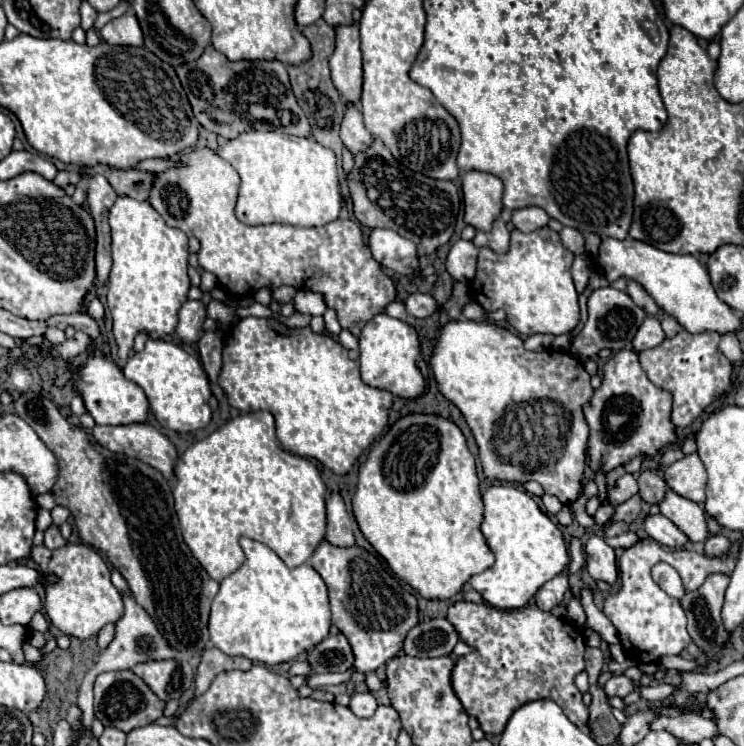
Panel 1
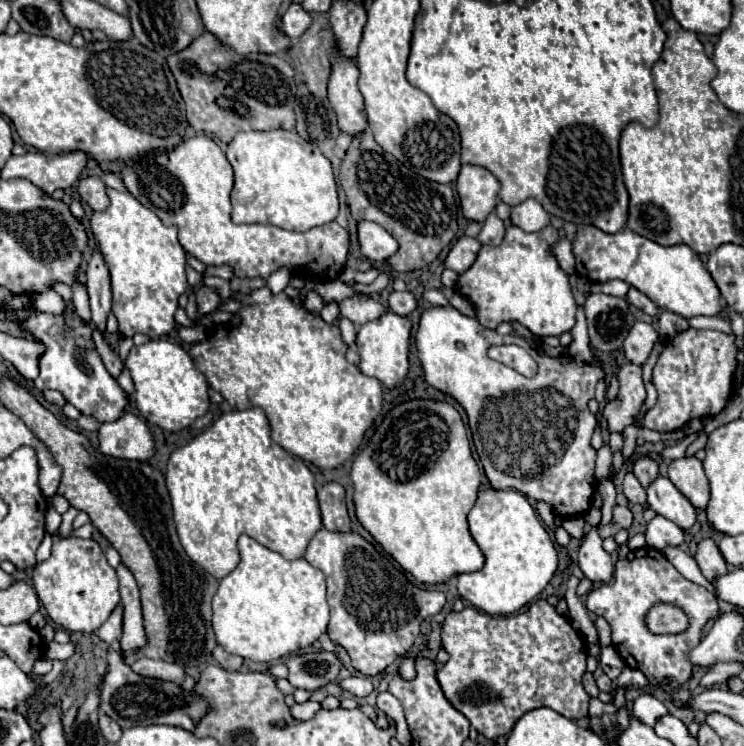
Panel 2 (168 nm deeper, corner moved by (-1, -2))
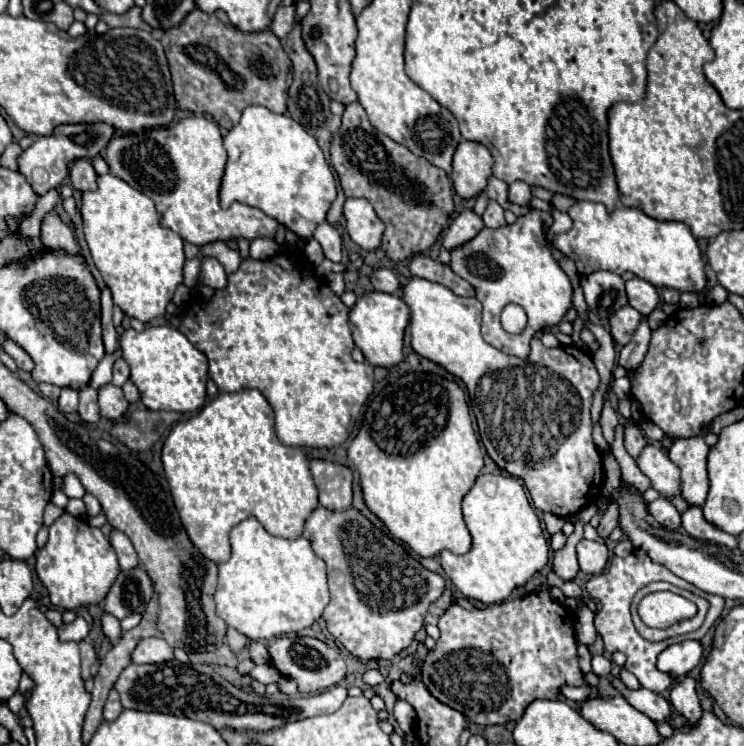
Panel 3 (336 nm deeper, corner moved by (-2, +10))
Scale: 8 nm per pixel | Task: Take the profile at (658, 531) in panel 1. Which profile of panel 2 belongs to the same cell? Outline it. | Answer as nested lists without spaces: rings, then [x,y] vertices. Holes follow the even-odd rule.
[[[655,516],[645,530],[647,536],[647,544],[651,548],[659,548],[663,550],[665,546],[679,546],[683,544],[683,530],[673,524],[671,520],[663,518],[663,516]]]

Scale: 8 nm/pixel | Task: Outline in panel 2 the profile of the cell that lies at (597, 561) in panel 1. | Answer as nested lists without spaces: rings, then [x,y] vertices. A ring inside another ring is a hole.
[[[591,528],[585,534],[585,540],[579,548],[579,568],[591,582],[609,582],[615,572],[615,564],[611,560],[611,554],[603,550],[601,538],[597,534],[597,528]]]

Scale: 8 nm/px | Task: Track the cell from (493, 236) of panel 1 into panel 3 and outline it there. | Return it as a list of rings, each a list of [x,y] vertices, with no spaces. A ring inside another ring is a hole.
[[[490,200],[486,212],[482,214],[482,220],[484,220],[484,224],[488,228],[500,228],[500,226],[504,226],[506,224],[506,220],[504,220],[504,208],[496,200]]]

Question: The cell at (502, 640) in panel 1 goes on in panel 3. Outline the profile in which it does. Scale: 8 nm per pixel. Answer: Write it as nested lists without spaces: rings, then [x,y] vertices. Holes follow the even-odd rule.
[[[530,592],[522,598],[504,600],[474,612],[452,604],[438,620],[440,638],[434,650],[428,650],[422,660],[422,682],[436,700],[462,712],[474,724],[486,726],[520,720],[530,702],[540,698],[556,700],[560,698],[560,688],[566,684],[584,686],[584,676],[578,668],[574,620],[574,612],[552,600],[548,592]]]

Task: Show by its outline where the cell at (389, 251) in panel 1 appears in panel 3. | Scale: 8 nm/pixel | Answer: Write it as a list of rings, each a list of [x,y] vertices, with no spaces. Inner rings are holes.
[[[346,198],[342,214],[346,218],[346,230],[350,238],[364,250],[374,250],[380,246],[384,224],[376,216],[374,208],[364,198]]]

